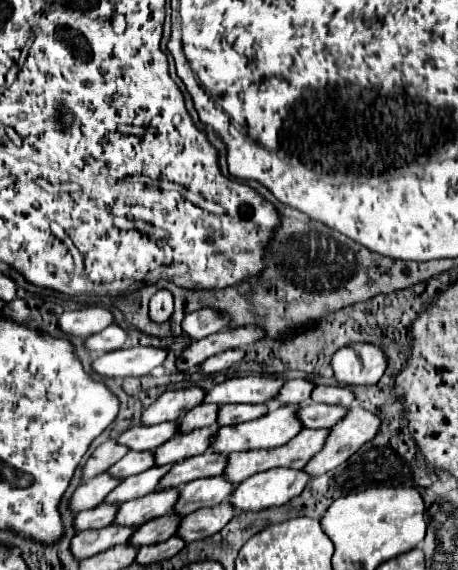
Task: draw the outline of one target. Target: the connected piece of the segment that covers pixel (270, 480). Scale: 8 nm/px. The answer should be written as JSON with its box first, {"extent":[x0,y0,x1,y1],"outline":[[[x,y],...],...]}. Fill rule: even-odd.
{"extent":[232,469,312,511],"outline":[[[270,469],[252,475],[232,491],[232,505],[242,511],[262,511],[298,497],[312,477],[302,469]]]}

